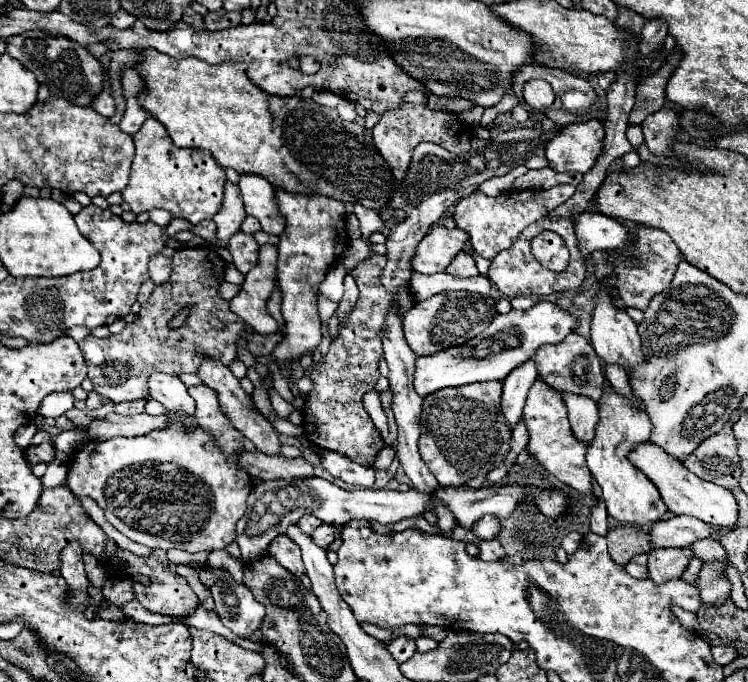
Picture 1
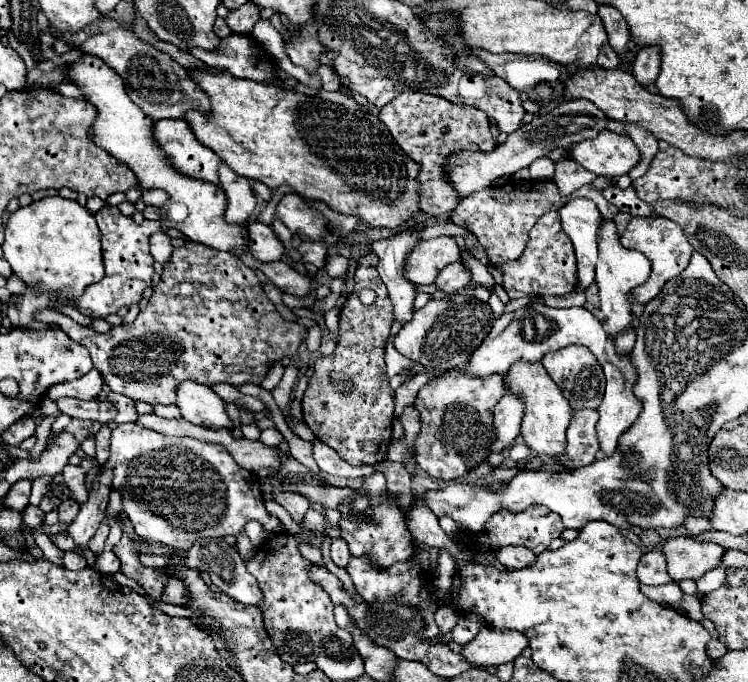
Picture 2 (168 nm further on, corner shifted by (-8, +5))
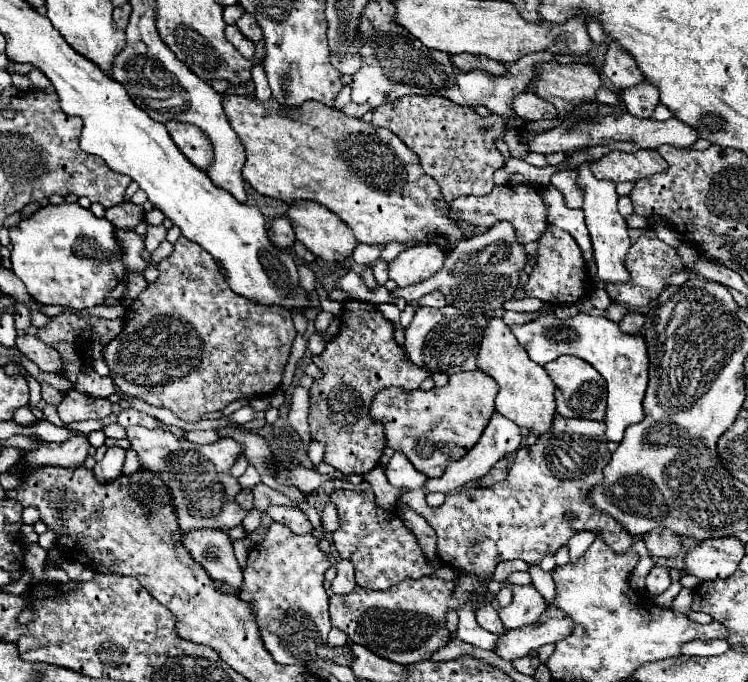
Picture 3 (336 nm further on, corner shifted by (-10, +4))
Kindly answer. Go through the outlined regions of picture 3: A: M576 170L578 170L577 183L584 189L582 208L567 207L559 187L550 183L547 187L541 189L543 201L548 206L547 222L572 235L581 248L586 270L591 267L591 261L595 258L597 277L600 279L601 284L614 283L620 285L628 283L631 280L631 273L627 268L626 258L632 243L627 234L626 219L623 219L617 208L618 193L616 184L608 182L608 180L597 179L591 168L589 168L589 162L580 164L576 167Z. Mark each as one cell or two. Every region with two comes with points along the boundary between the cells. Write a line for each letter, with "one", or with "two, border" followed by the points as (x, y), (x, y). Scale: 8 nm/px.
A: two, border (582, 207), (583, 218), (588, 230), (594, 257)

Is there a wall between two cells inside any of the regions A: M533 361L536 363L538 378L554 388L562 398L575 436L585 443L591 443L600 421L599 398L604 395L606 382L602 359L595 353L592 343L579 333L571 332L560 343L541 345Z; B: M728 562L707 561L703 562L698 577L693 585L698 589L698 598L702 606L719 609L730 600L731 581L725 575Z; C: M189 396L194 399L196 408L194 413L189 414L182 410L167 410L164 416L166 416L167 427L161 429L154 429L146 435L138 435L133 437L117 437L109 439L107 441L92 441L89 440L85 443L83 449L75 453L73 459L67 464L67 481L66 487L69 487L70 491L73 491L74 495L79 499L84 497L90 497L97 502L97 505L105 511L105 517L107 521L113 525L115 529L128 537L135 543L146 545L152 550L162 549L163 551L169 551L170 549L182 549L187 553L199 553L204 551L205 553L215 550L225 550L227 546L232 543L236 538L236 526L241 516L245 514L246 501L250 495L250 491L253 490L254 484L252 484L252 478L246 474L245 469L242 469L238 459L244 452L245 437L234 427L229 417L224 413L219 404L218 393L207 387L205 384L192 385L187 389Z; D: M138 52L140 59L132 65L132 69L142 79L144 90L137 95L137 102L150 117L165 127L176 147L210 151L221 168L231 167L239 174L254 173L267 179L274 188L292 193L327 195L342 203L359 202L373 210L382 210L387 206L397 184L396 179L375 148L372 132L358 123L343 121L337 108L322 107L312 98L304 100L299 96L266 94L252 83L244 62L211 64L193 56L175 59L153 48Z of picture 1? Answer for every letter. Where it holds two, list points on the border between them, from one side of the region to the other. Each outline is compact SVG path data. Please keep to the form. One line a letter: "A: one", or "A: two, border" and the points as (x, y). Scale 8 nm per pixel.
A: two, border (556, 390), (561, 389), (588, 395), (598, 402)
B: one
C: one
D: one

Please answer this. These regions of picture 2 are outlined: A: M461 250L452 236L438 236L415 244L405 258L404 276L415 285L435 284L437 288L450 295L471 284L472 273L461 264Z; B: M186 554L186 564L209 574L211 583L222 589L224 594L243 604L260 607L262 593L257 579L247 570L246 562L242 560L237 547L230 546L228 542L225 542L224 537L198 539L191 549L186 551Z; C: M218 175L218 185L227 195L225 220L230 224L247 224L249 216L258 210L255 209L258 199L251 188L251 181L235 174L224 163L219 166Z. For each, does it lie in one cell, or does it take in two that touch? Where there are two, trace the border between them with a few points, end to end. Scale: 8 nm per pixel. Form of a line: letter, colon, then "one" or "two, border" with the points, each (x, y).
A: two, border (460, 261), (449, 263), (436, 276), (434, 283)
B: one
C: one

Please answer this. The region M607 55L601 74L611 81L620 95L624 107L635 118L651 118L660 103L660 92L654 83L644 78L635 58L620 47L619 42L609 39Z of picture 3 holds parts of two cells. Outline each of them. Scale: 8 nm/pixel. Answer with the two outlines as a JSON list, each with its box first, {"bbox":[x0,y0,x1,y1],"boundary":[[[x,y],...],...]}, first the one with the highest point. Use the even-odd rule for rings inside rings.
[{"bbox":[601,39,644,93],"boundary":[[[609,39],[606,45],[607,55],[605,55],[601,74],[611,81],[615,91],[620,93],[640,83],[644,75],[631,53],[612,39]]]},{"bbox":[619,78,660,118],"boundary":[[[643,78],[640,83],[620,92],[619,95],[627,112],[635,118],[651,118],[657,104],[660,103],[659,89],[647,78]]]}]

